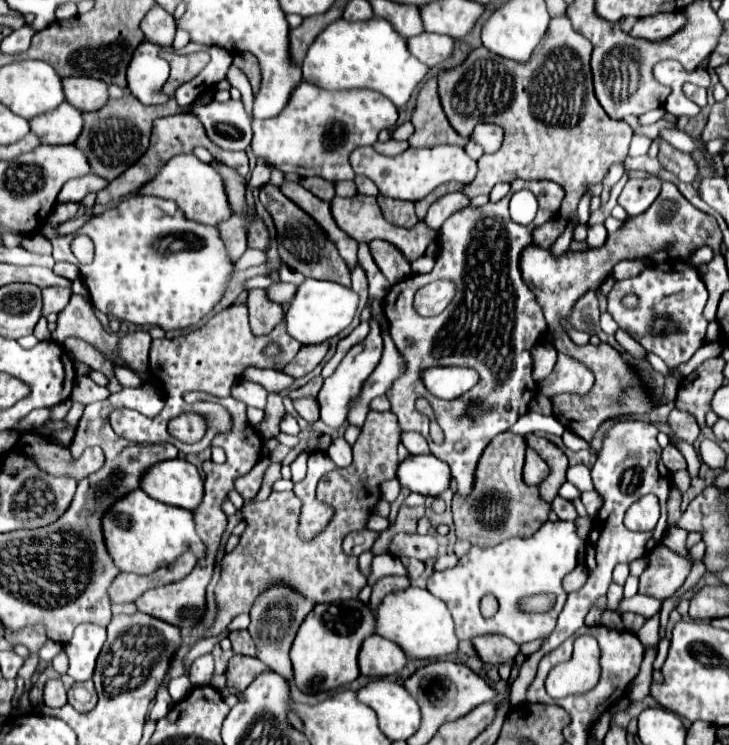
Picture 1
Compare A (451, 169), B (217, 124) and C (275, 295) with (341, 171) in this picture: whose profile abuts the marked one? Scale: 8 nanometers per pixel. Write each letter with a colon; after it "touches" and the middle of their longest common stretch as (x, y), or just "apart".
A: touches (350, 156)
B: touches (252, 131)
C: apart

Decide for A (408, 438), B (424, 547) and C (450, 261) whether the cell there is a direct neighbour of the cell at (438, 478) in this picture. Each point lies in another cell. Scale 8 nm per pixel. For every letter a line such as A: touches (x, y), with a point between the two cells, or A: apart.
A: touches (419, 454)
B: apart
C: touches (442, 461)

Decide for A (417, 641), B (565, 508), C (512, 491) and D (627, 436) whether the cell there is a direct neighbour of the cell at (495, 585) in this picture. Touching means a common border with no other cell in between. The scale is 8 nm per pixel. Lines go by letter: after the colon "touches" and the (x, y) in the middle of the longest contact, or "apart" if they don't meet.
A: touches (449, 611)
B: touches (566, 520)
C: touches (508, 538)
D: touches (558, 616)

